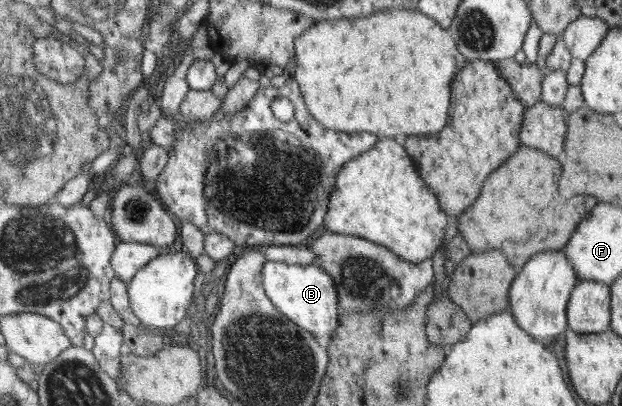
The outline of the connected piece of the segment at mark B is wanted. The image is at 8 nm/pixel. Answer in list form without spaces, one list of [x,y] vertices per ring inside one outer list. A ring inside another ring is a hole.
[[[268,261],[262,274],[267,296],[277,309],[290,317],[292,322],[308,329],[315,337],[329,342],[335,340],[342,310],[334,277],[327,270],[315,264],[303,266]]]

